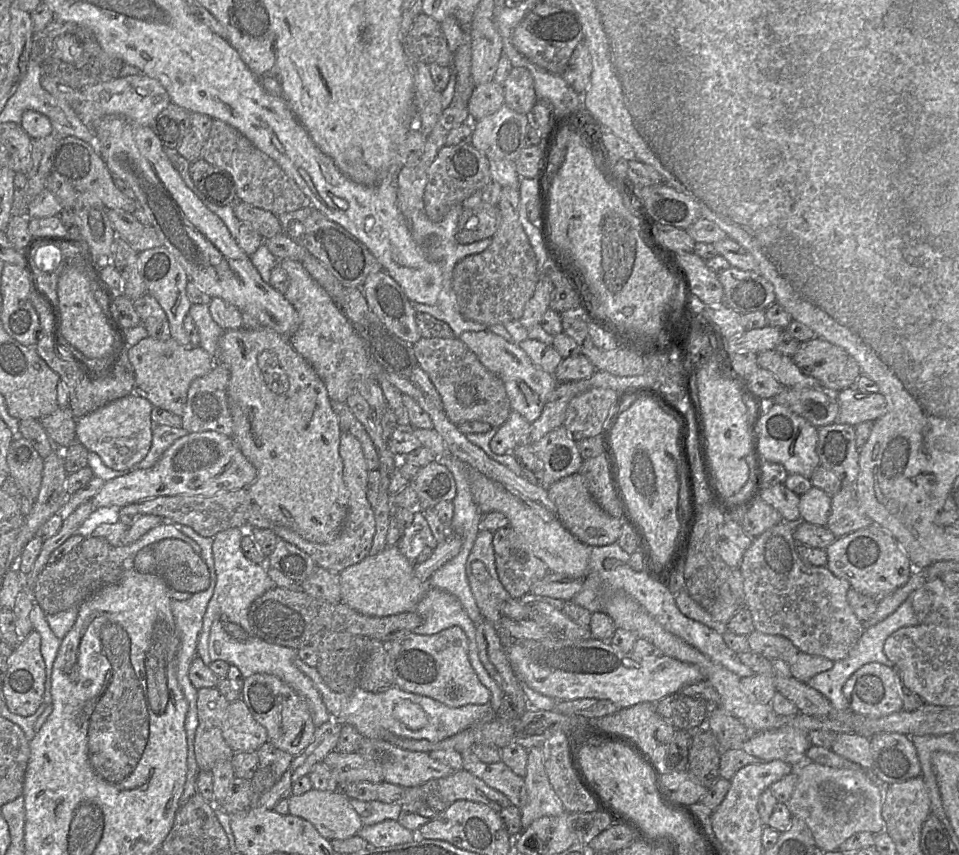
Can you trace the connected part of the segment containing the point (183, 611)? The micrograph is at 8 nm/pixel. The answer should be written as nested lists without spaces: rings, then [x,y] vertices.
[[[178,525],[181,532],[188,537],[190,537],[193,541],[195,541],[199,547],[201,548],[200,556],[207,565],[210,574],[210,583],[209,587],[201,591],[199,593],[194,593],[192,596],[185,601],[173,600],[171,601],[171,610],[174,616],[176,628],[178,631],[178,635],[180,638],[180,646],[177,653],[177,680],[179,686],[181,687],[184,696],[188,702],[188,712],[185,719],[185,730],[186,730],[186,738],[187,738],[187,777],[184,785],[183,793],[179,800],[179,806],[184,805],[187,801],[197,792],[197,777],[198,769],[195,752],[194,752],[194,739],[196,734],[196,729],[198,727],[198,711],[197,711],[197,689],[192,685],[189,679],[189,669],[197,656],[197,644],[201,629],[203,627],[203,617],[205,615],[208,603],[214,593],[214,589],[216,587],[216,572],[214,568],[214,558],[212,552],[213,545],[213,537],[203,537],[196,533],[191,527],[186,525]]]

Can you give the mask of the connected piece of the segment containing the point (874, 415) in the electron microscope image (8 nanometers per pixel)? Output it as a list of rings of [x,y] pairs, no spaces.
[[[846,388],[832,393],[836,394],[836,400],[839,404],[839,415],[835,423],[843,423],[855,427],[862,422],[875,422],[887,413],[887,401],[879,392],[868,393],[856,388]]]

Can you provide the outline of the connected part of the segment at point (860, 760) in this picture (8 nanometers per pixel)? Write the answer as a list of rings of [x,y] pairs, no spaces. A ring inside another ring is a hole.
[[[837,734],[831,750],[865,770],[871,770],[873,765],[870,748],[870,738],[858,734]]]

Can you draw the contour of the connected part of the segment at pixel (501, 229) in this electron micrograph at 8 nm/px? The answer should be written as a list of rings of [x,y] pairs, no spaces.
[[[502,187],[500,222],[491,244],[483,252],[463,258],[453,269],[452,286],[459,311],[467,320],[487,326],[520,320],[541,275],[546,275],[538,272],[535,253],[519,221],[519,198],[518,188]]]

